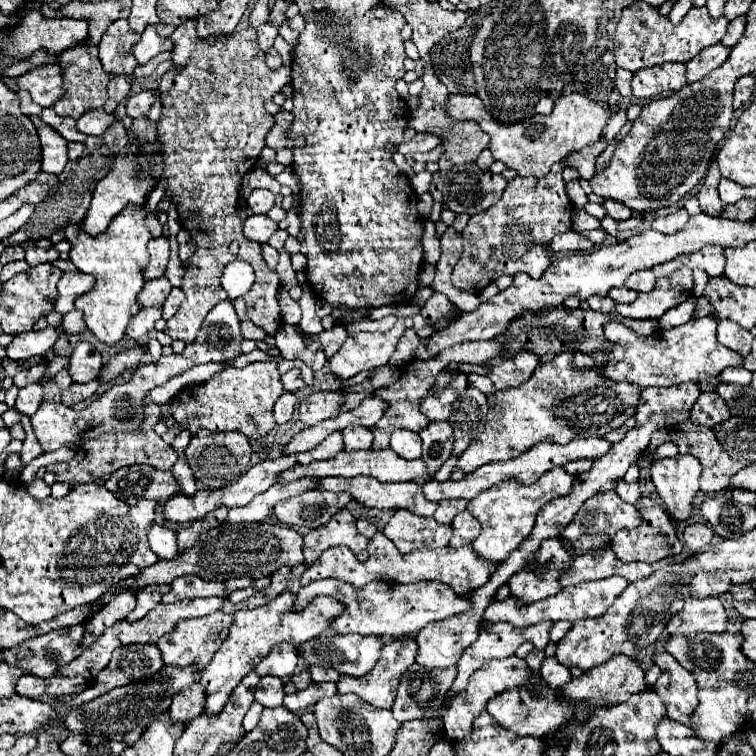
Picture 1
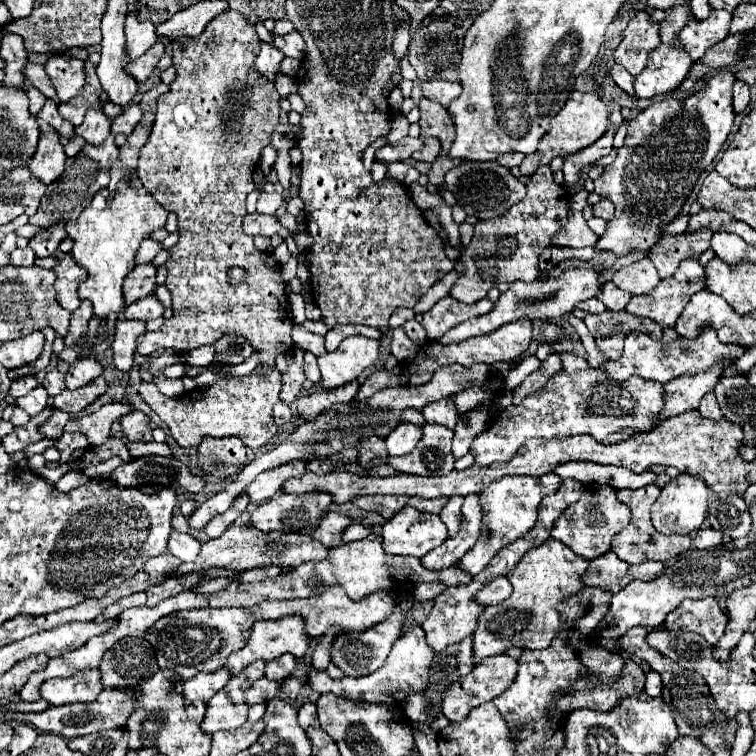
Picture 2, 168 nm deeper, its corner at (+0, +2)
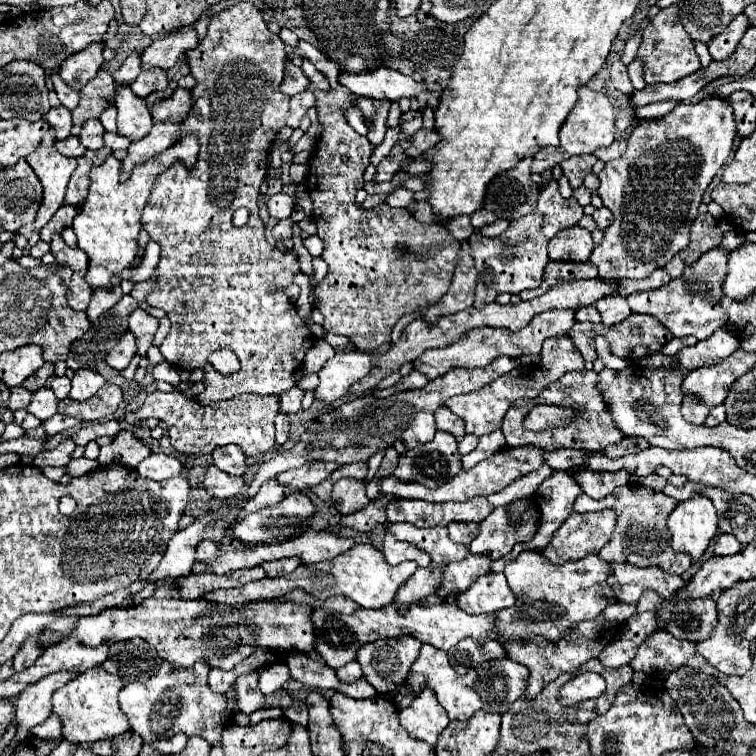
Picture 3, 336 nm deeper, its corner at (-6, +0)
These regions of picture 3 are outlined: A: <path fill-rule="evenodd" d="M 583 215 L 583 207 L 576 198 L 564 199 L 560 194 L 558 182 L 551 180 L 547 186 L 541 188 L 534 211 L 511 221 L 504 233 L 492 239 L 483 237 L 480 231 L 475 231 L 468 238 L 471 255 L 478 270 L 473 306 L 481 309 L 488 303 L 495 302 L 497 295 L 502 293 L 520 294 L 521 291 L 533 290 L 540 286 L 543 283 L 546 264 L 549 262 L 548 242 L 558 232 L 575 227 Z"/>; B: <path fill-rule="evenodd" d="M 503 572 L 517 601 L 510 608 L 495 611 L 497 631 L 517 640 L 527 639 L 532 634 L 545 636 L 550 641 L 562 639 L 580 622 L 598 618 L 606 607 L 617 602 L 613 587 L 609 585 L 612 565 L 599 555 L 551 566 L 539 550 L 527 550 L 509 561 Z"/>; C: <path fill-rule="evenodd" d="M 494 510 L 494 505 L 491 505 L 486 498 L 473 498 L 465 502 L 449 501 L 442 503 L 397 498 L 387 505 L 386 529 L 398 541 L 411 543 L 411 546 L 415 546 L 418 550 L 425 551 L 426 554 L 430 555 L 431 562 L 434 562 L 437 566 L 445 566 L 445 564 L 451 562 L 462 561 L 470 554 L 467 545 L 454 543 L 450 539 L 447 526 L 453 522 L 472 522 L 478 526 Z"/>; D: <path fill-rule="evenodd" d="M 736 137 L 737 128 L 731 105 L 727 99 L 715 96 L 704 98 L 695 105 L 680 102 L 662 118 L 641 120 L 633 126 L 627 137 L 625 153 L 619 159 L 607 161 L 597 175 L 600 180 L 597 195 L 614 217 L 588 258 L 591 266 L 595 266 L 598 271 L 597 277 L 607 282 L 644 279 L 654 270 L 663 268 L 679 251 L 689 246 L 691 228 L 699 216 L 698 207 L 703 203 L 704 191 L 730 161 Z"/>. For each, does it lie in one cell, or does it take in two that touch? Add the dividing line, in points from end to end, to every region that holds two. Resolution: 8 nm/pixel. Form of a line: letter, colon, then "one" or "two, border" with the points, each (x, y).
A: one
B: one
C: two, border (387, 522), (405, 521), (419, 527), (438, 524), (446, 526)
D: one

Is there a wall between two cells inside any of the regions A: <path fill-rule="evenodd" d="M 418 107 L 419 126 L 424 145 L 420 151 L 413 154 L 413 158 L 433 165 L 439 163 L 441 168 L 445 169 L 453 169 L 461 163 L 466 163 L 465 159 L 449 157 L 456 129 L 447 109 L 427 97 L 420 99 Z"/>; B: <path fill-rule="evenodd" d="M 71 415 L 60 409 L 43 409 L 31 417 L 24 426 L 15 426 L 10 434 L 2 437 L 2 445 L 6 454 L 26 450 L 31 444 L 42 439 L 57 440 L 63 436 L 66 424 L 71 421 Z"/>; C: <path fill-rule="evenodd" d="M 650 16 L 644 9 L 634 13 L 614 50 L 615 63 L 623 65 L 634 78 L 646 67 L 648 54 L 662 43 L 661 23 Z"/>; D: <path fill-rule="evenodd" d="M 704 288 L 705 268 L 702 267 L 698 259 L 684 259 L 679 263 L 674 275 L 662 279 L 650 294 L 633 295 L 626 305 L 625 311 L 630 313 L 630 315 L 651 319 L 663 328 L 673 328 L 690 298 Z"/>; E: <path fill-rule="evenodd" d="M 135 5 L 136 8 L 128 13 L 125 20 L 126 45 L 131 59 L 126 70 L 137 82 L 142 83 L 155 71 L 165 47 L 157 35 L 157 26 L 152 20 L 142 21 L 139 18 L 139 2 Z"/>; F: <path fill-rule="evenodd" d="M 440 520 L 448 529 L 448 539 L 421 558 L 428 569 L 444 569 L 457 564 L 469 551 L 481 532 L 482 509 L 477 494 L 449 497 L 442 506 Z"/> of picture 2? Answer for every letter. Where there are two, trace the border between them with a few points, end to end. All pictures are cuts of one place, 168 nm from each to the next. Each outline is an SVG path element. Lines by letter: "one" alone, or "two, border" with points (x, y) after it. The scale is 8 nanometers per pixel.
A: two, border (423, 138), (434, 136), (440, 142), (441, 147), (435, 159), (436, 163)
B: two, border (51, 410), (38, 428), (38, 431), (44, 437)
C: one
D: one
E: two, border (159, 40), (145, 51), (131, 60)
F: two, border (463, 498), (458, 530), (448, 538)

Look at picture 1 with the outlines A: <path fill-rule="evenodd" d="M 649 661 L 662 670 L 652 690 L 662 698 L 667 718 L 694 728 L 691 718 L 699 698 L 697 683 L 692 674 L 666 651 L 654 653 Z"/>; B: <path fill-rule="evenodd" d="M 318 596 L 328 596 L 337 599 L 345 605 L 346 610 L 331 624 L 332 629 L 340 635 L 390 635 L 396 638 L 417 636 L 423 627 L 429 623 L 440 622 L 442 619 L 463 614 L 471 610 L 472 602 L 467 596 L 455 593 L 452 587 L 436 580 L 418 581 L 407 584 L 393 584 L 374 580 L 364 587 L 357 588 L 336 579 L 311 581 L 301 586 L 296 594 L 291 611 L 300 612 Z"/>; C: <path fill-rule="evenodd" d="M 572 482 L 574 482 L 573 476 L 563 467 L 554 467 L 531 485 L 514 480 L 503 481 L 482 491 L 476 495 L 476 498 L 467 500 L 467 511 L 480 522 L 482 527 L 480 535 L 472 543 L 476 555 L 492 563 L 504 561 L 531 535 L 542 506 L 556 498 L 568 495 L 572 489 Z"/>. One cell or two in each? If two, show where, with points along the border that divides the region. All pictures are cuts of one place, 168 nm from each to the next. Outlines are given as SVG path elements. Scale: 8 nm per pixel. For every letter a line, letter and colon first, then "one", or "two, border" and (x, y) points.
A: one
B: one
C: one

